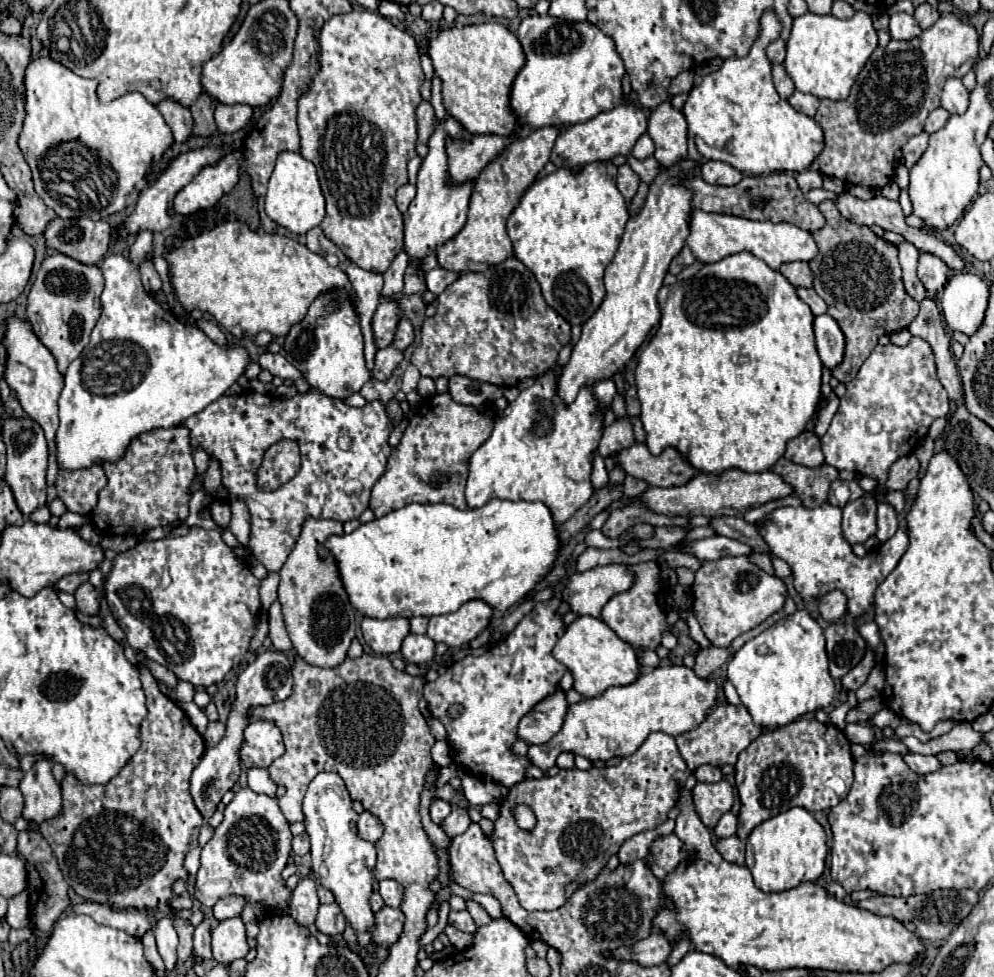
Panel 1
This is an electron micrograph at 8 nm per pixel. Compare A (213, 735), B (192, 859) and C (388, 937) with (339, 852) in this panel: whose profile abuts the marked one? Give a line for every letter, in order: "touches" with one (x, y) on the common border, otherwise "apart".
A: apart
B: apart
C: touches (369, 928)

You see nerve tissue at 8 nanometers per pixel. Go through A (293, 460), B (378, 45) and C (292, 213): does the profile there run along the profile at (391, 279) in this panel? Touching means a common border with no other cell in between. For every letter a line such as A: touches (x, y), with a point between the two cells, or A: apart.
A: apart
B: touches (393, 260)
C: apart

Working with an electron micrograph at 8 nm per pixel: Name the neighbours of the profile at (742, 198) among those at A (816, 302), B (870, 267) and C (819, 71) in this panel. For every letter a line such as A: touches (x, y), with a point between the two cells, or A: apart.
A: apart
B: touches (823, 217)
C: apart

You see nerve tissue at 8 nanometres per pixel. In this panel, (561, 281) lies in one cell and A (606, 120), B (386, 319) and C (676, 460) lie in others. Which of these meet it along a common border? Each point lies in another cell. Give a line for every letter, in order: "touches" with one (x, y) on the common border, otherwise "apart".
A: touches (583, 164)
B: apart
C: apart

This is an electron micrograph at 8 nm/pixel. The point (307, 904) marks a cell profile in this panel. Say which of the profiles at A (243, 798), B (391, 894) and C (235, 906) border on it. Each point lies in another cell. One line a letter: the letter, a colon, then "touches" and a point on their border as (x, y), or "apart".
A: touches (289, 899)
B: apart
C: apart

